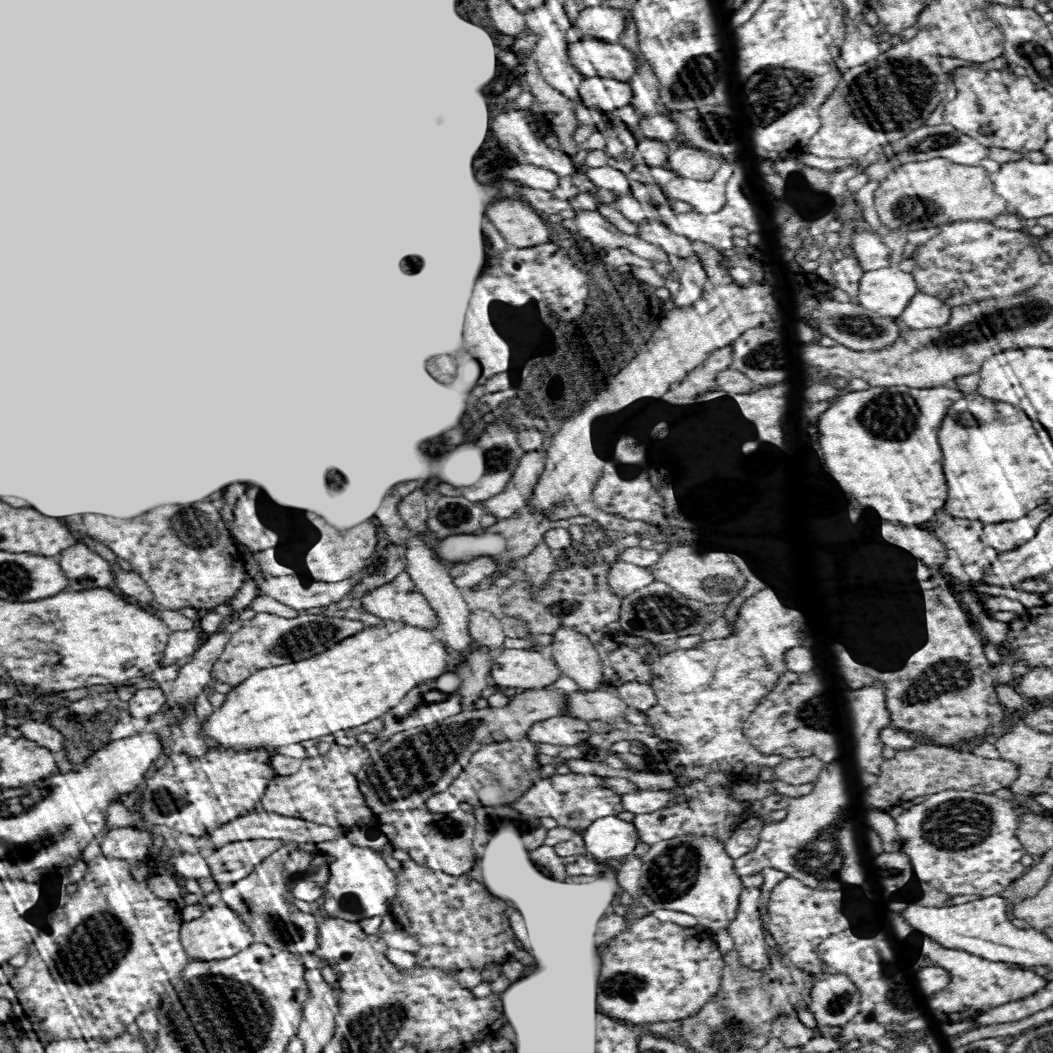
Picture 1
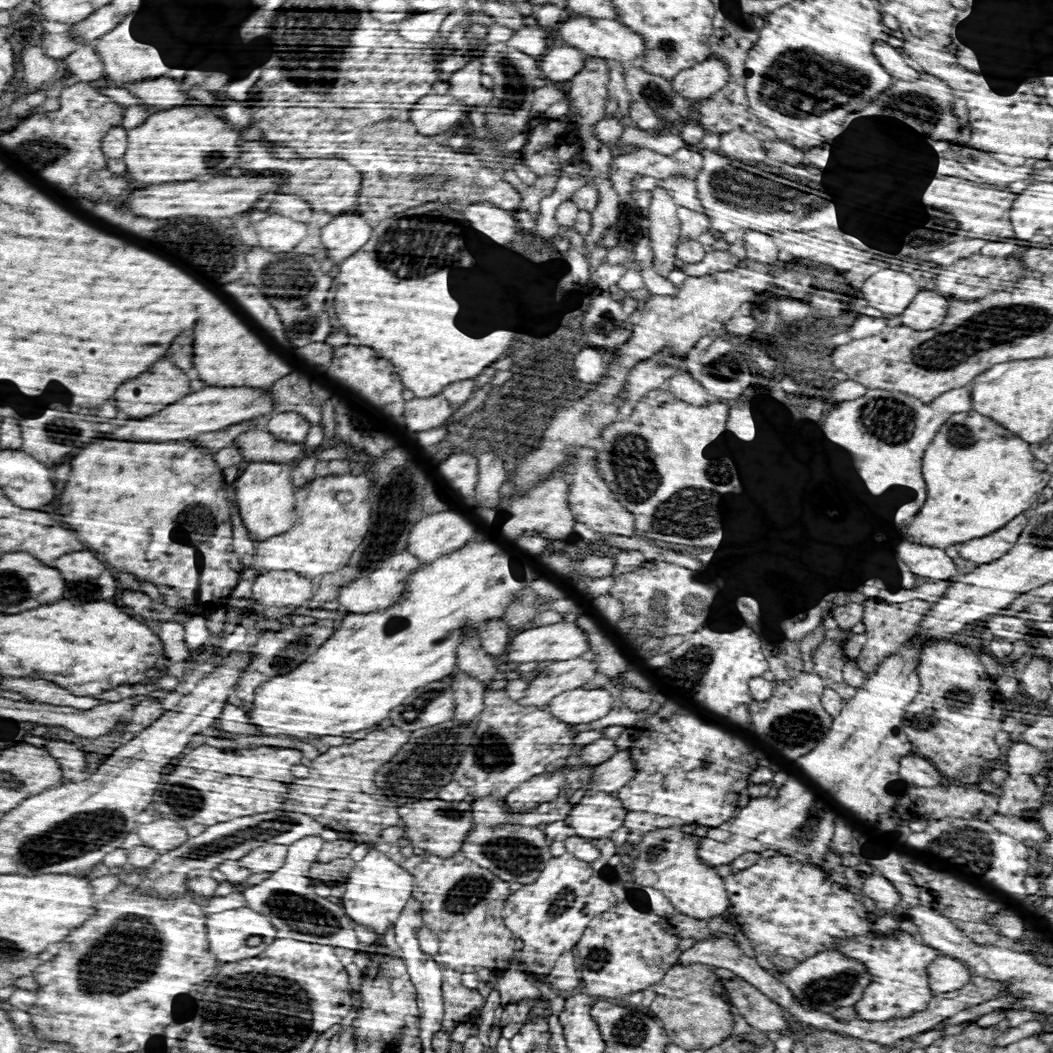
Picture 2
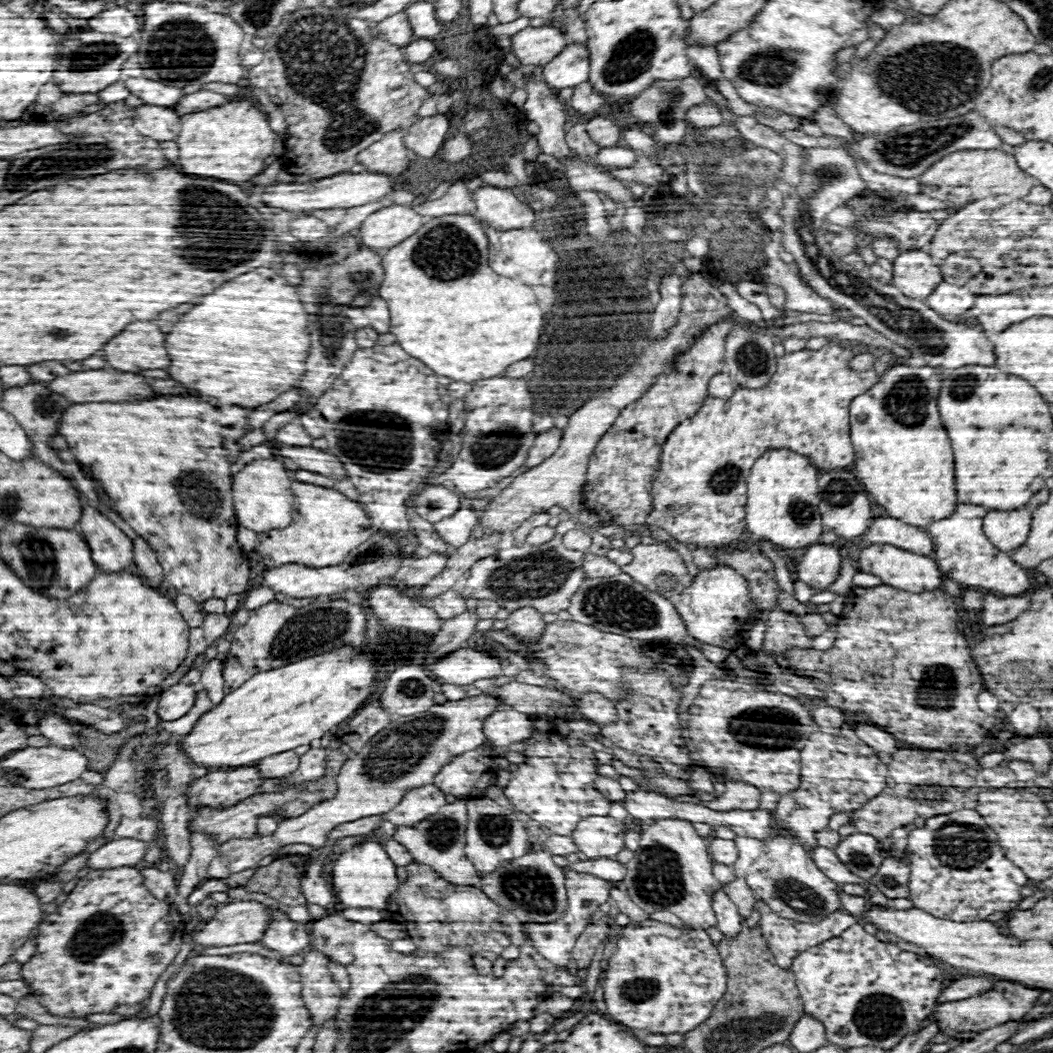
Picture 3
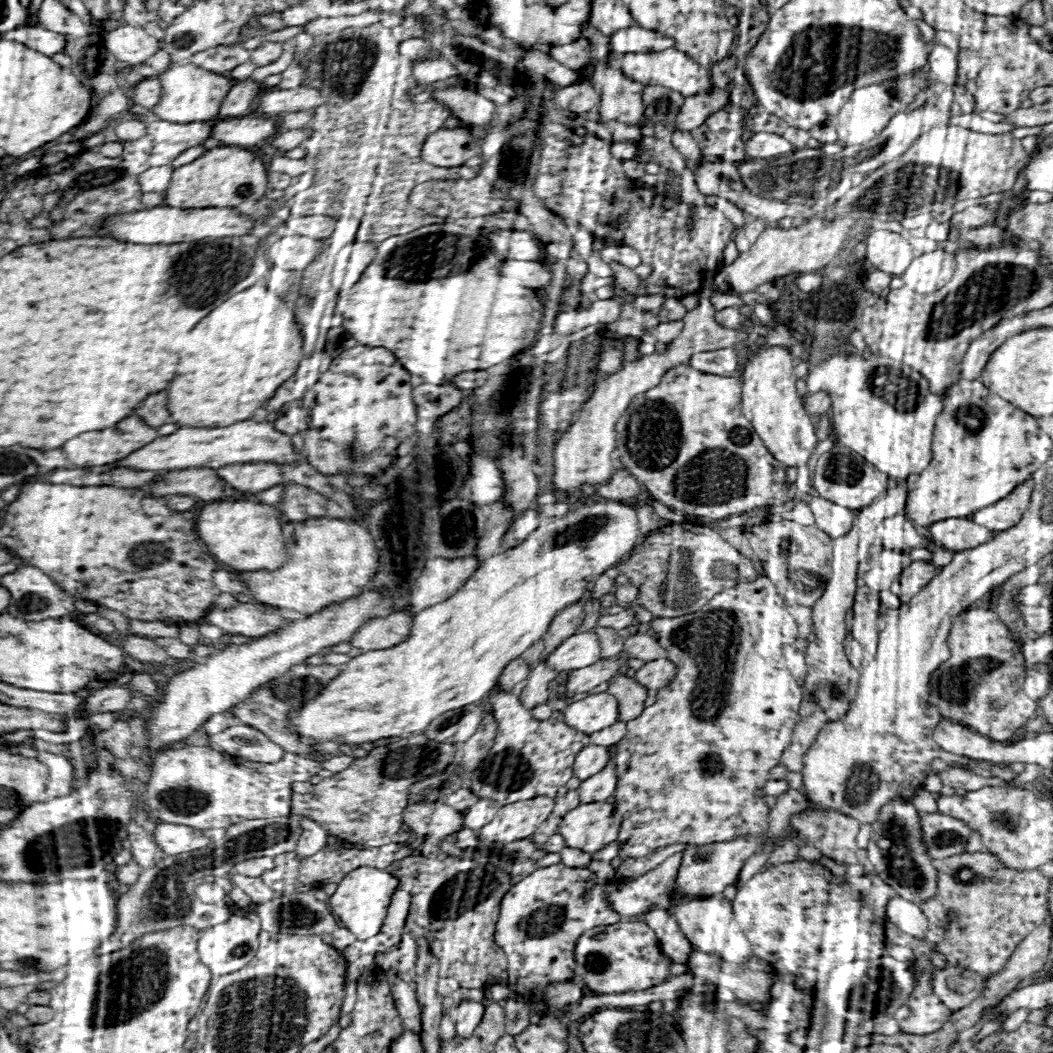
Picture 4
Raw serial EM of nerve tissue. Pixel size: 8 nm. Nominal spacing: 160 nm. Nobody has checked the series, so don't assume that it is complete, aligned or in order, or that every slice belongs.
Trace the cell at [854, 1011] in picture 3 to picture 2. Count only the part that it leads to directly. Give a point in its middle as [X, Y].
[897, 961]

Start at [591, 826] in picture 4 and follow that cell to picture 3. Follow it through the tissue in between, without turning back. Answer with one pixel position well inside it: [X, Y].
[599, 838]

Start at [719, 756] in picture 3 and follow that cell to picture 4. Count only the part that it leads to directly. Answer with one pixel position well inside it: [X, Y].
[831, 679]

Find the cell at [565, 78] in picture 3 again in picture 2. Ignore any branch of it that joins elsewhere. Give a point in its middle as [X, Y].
[562, 63]

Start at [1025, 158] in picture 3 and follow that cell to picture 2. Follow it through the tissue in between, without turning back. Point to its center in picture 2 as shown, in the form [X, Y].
[1047, 210]

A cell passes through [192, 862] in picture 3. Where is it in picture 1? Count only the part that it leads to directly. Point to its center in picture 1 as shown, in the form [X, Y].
[193, 795]

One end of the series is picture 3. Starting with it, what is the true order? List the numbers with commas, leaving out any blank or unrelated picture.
3, 1, 2, 4

